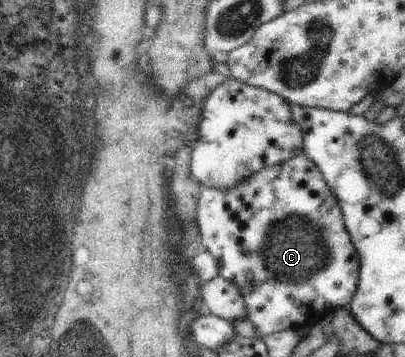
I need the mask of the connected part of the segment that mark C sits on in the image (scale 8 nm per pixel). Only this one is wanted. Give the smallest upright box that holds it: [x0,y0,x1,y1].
[196,154,360,339]

